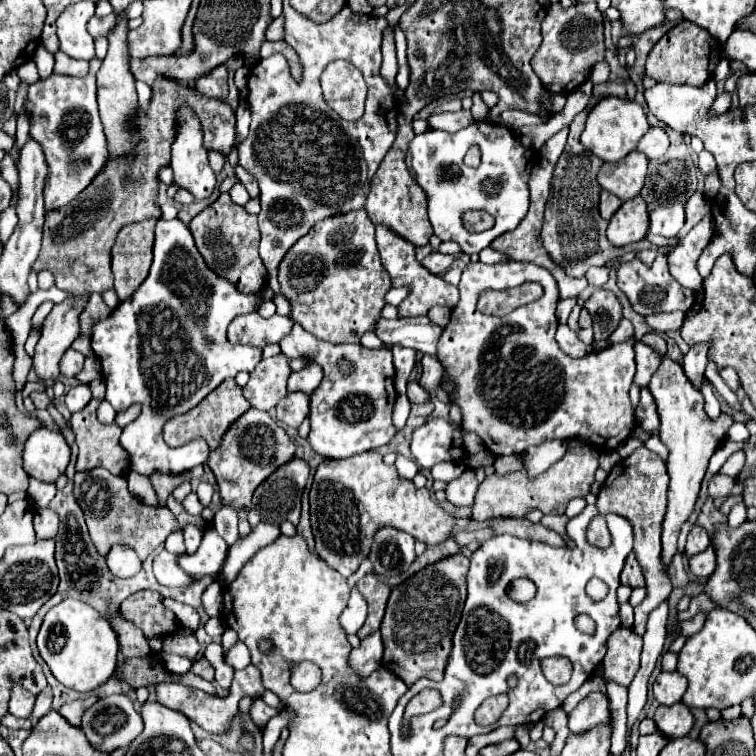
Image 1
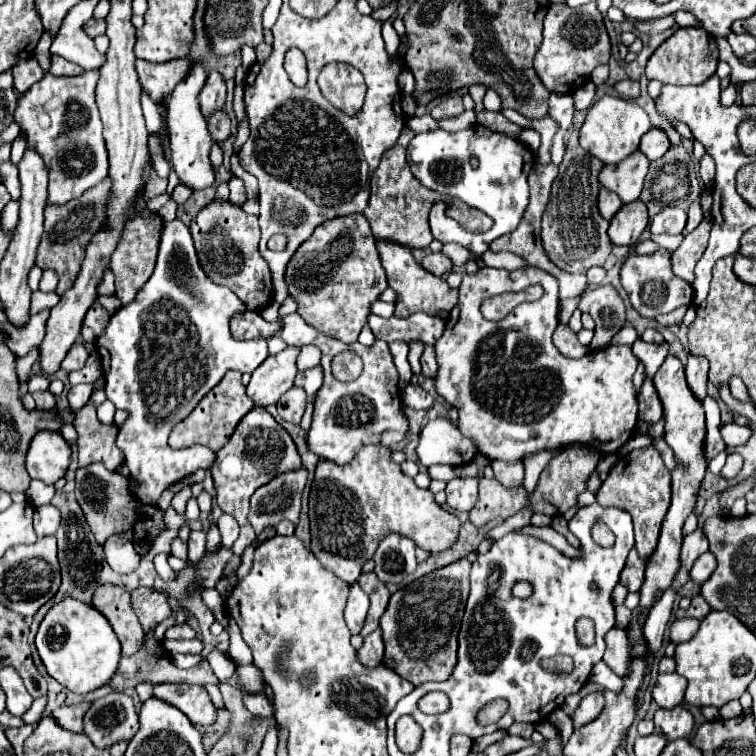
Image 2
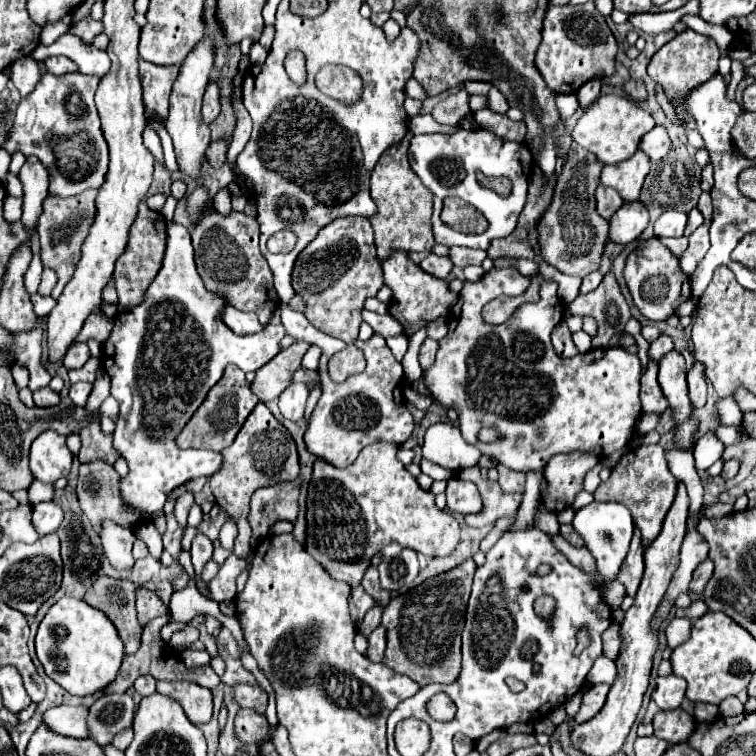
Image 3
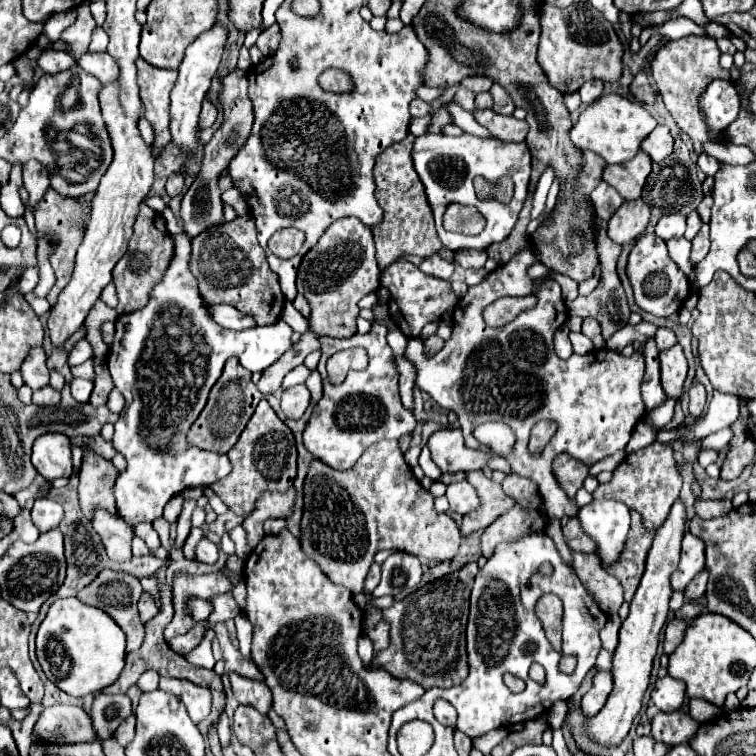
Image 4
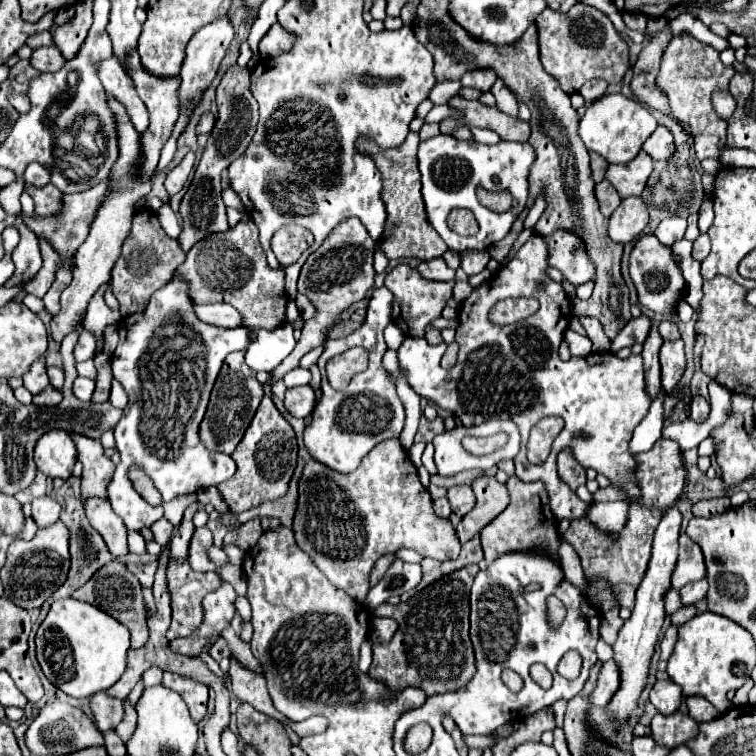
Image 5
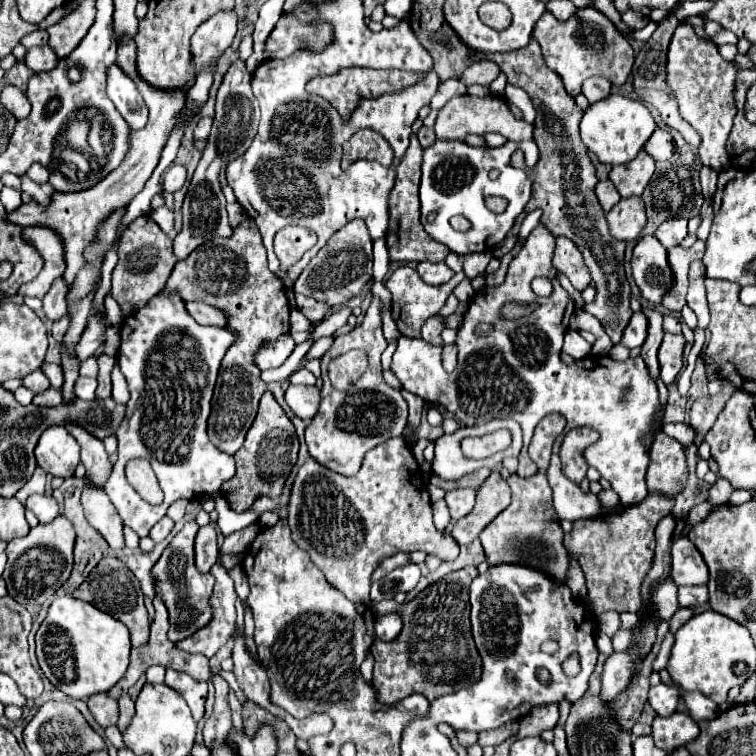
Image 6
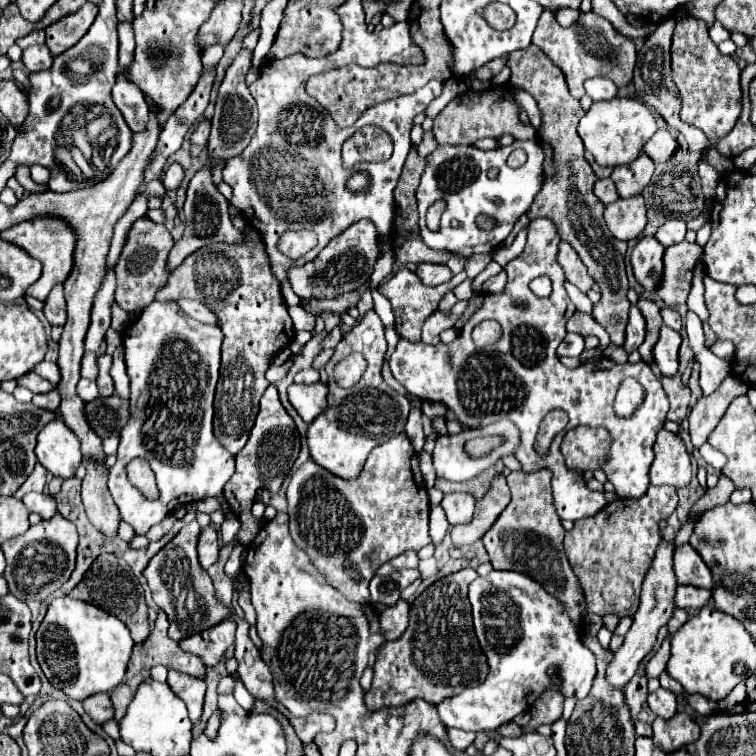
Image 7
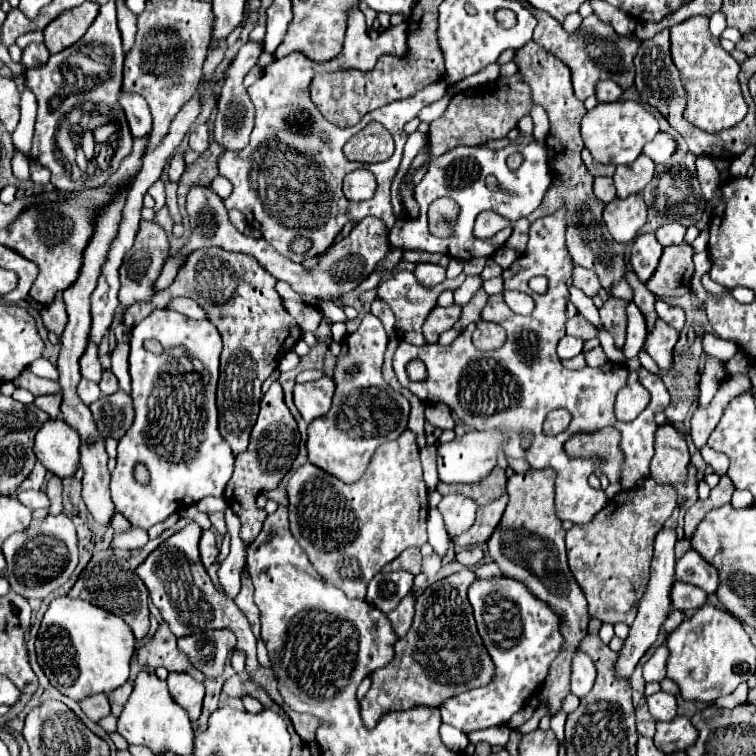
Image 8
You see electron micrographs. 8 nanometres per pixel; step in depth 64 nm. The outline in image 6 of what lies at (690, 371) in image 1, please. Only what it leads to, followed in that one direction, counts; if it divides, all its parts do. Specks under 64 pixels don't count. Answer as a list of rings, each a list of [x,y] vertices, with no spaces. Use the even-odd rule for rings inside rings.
[[[722,380],[722,390],[720,393],[698,398],[698,400],[692,404],[692,410],[690,410],[690,426],[692,426],[692,430],[696,432],[694,446],[700,446],[700,444],[704,442],[704,436],[706,436],[708,430],[714,426],[718,414],[722,412],[722,408],[724,408],[726,402],[735,392],[738,392],[738,388],[730,382]]]

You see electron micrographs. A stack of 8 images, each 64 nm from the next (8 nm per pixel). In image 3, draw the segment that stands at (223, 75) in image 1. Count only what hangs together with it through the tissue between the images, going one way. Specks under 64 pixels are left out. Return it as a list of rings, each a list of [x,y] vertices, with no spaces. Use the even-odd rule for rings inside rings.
[[[210,82],[202,102],[202,118],[206,124],[212,124],[218,118],[218,114],[220,114],[220,90],[214,82]]]

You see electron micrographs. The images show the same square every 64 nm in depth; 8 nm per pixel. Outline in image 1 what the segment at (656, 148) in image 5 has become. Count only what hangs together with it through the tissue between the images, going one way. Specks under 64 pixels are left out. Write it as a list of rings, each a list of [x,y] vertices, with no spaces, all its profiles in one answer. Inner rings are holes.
[[[650,128],[642,136],[642,140],[638,144],[638,150],[644,152],[648,160],[654,160],[654,158],[662,158],[662,154],[666,154],[668,144],[670,144],[668,136],[666,136],[666,132],[662,128]]]

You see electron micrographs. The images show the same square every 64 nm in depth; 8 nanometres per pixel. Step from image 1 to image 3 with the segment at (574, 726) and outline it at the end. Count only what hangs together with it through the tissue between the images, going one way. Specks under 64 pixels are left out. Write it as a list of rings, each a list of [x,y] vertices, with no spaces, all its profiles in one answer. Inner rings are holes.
[[[594,684],[584,696],[582,696],[582,706],[580,712],[576,714],[576,722],[586,722],[588,718],[594,718],[600,708],[606,702],[606,684]]]

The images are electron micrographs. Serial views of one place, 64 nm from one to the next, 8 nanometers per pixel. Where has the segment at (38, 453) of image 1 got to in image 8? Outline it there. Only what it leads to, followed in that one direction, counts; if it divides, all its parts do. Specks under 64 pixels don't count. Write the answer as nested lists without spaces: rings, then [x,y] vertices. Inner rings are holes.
[[[50,418],[36,434],[36,458],[58,478],[74,476],[80,466],[80,436],[62,418]]]

